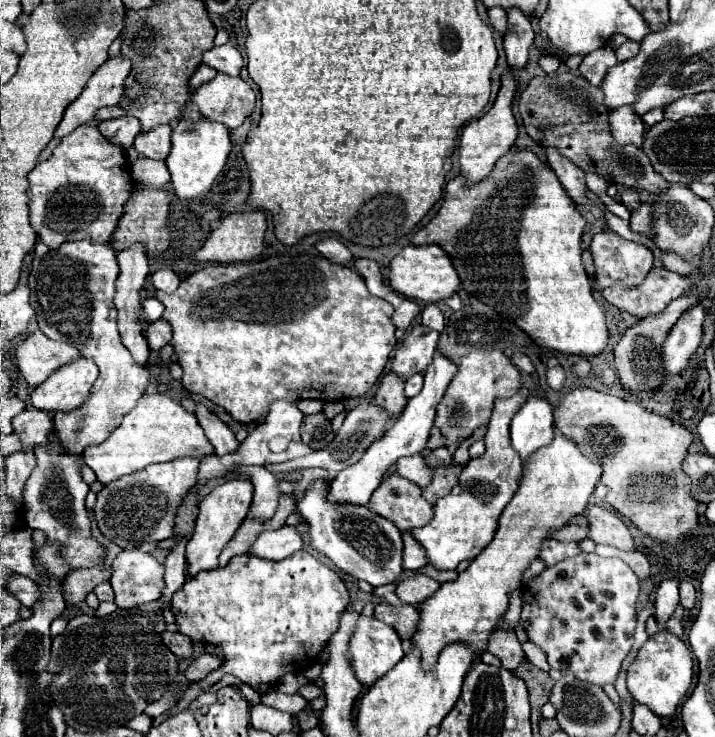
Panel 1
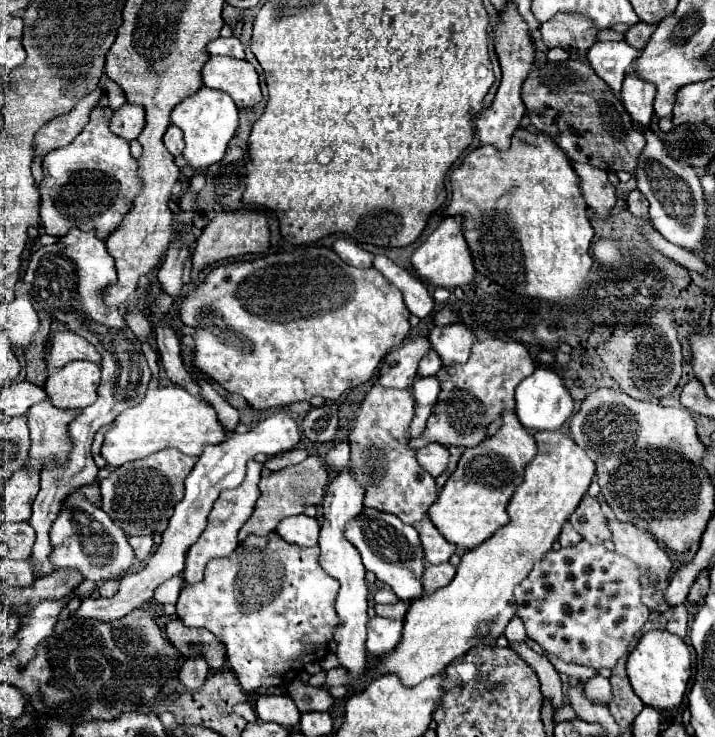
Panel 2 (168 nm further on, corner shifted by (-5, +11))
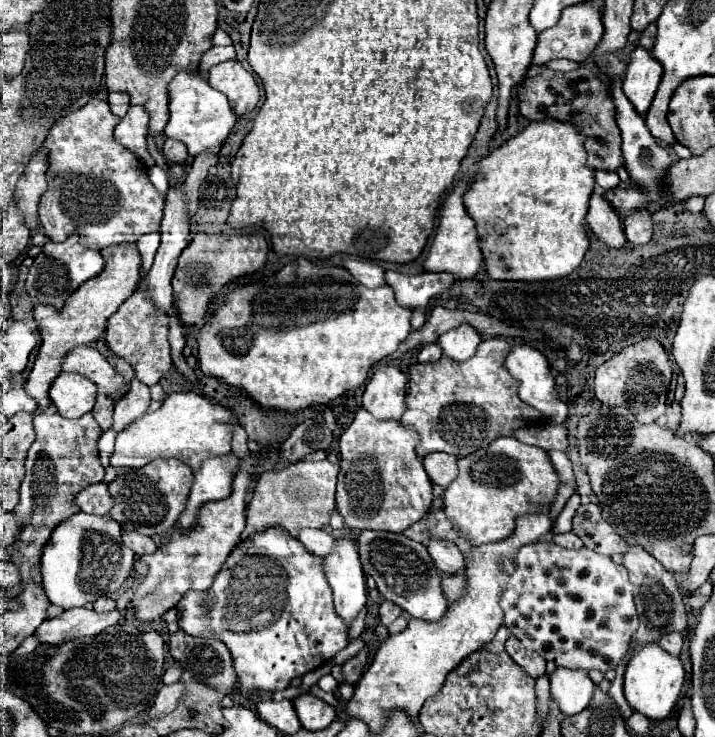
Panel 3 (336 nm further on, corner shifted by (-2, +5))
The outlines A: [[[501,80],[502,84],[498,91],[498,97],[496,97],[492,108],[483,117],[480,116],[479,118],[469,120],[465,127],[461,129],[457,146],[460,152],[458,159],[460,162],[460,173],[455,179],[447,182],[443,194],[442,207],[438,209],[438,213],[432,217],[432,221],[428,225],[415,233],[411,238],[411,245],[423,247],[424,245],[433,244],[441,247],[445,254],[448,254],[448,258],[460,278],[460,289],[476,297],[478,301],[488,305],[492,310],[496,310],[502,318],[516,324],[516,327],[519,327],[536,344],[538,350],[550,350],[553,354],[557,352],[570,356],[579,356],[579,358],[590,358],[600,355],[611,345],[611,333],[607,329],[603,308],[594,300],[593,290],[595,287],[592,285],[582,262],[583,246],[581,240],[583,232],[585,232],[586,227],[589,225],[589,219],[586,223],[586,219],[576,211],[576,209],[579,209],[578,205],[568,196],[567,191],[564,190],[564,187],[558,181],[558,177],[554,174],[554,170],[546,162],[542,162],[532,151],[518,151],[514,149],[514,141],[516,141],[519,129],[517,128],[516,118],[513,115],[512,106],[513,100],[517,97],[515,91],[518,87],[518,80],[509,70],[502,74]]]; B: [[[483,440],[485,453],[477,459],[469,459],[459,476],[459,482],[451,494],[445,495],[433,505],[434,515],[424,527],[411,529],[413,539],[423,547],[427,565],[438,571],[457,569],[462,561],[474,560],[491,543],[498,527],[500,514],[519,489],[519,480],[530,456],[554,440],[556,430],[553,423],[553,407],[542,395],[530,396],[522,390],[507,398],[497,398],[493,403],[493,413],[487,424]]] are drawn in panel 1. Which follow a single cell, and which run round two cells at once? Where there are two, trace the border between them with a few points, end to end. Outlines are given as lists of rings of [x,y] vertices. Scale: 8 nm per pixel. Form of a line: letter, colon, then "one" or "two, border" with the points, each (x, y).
A: two, border (513, 149), (504, 154), (495, 163), (490, 172), (474, 184), (469, 185), (458, 175)
B: two, border (528, 395), (509, 422), (510, 445), (517, 452), (524, 466)

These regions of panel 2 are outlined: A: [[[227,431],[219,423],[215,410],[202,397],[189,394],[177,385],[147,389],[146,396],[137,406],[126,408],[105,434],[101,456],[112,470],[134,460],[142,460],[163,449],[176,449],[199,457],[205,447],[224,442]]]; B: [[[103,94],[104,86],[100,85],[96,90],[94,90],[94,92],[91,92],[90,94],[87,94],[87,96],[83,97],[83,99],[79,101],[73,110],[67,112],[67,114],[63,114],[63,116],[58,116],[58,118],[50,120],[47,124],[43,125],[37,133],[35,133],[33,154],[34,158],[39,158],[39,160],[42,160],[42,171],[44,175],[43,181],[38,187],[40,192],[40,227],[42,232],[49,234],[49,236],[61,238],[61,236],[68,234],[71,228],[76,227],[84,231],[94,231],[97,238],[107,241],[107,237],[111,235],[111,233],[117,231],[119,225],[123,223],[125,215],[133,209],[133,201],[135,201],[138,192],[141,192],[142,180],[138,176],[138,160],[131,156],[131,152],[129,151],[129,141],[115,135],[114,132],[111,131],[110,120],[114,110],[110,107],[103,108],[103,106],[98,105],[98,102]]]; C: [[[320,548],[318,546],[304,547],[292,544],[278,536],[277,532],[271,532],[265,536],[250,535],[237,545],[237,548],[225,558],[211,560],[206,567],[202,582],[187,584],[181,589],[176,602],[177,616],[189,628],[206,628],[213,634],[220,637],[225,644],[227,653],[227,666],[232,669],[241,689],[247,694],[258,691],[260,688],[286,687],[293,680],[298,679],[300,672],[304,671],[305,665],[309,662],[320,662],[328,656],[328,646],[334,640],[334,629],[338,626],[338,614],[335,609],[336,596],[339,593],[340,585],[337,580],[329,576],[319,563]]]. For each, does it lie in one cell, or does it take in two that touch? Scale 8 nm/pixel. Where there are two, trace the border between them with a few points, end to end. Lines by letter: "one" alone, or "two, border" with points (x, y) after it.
A: one
B: two, border (98, 105), (95, 105), (90, 110), (85, 125), (71, 141), (52, 149), (41, 159)
C: one

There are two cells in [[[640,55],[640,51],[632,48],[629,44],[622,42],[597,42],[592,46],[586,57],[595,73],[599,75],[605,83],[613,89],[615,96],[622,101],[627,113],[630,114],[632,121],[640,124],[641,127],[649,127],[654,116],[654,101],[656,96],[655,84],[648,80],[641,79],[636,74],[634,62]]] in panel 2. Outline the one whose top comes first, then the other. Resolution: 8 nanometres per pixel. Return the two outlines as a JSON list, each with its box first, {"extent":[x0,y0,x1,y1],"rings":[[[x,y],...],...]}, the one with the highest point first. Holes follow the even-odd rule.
[{"extent":[586,42,640,101],"rings":[[[597,42],[586,57],[595,73],[613,89],[615,96],[622,101],[621,89],[625,75],[634,66],[640,51],[622,42]]]},{"extent":[621,66,655,127],"rings":[[[632,66],[625,75],[621,94],[622,103],[632,121],[639,123],[641,127],[649,127],[654,116],[655,84],[641,79],[636,74],[636,67]]]}]

